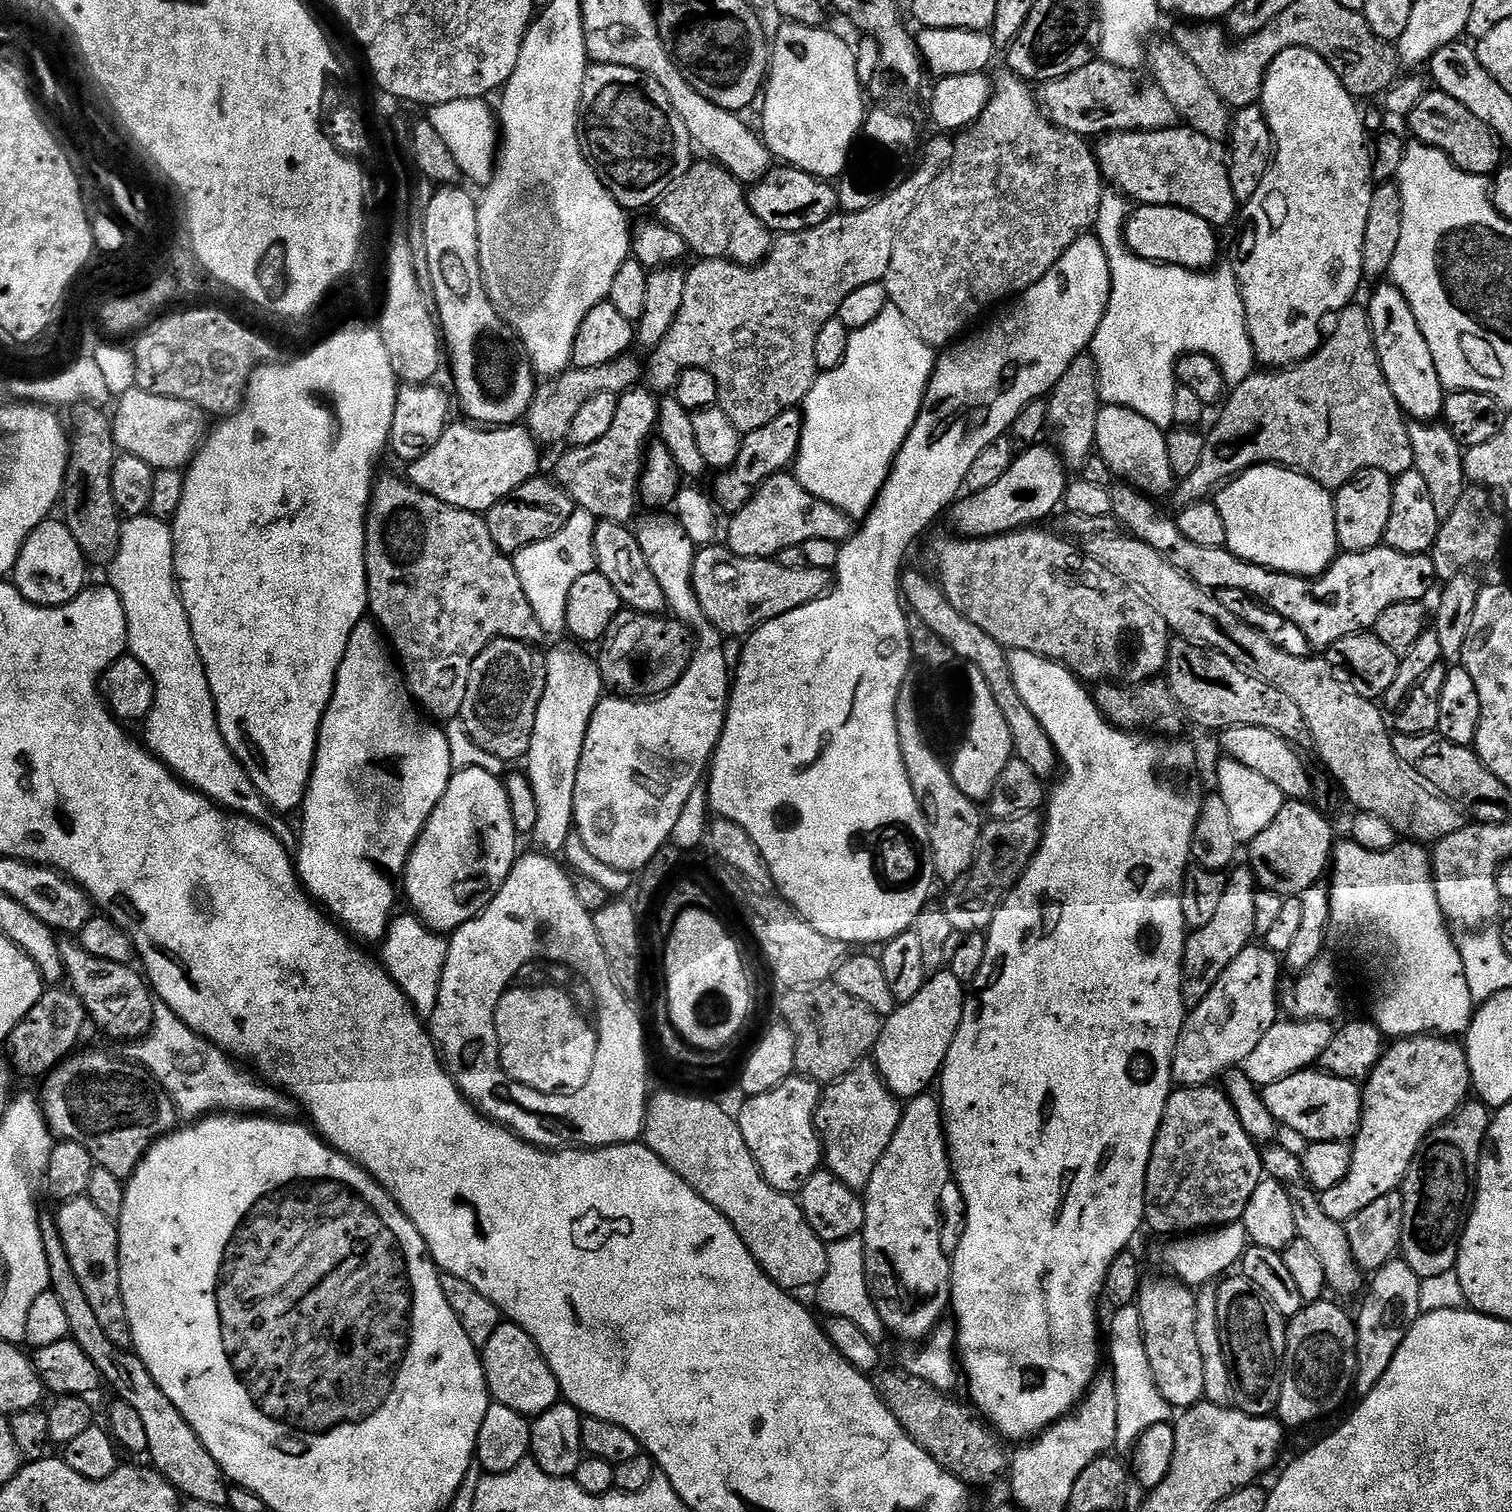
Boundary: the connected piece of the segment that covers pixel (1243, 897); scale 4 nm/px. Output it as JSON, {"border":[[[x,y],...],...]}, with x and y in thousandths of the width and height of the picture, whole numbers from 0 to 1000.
{"border":[[[817,573],[812,577],[811,591],[808,591],[808,597],[806,599],[806,603],[803,607],[798,610],[798,612],[790,614],[783,623],[783,649],[782,649],[782,657],[784,665],[790,665],[800,657],[803,649],[808,647],[811,639],[821,631],[825,625],[829,624],[831,619],[831,610],[829,610],[829,594],[832,589],[831,579],[827,573]]]}

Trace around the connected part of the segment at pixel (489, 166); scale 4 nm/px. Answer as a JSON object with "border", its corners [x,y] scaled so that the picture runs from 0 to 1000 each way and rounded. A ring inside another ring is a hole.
{"border":[[[322,65],[304,66],[303,67],[292,67],[285,69],[282,79],[286,81],[287,86],[295,94],[298,102],[300,102],[300,107],[303,107],[305,117],[312,122],[322,123],[328,114],[329,105],[329,79],[327,71],[323,69]]]}

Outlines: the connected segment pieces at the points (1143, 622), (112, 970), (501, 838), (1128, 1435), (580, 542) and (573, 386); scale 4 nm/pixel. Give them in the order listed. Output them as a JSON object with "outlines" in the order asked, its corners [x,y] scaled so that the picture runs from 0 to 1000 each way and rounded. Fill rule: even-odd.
{"outlines":[[[[675,351],[674,352],[666,352],[664,354],[652,354],[650,356],[644,356],[629,356],[630,357],[619,357],[616,360],[616,373],[619,375],[618,380],[620,386],[624,389],[626,396],[631,398],[631,403],[636,403],[644,414],[652,417],[657,425],[660,425],[663,428],[667,430],[681,430],[681,433],[685,434],[691,434],[692,437],[696,437],[700,439],[704,439],[706,442],[714,447],[715,450],[720,451],[737,451],[739,452],[755,452],[757,450],[765,449],[772,441],[772,427],[774,425],[774,416],[769,406],[761,401],[742,382],[734,380],[731,374],[724,372],[711,359],[702,356],[700,354],[695,354],[693,352],[685,352],[688,351]]],[[[48,620],[40,622],[40,636],[44,650],[54,663],[58,674],[60,677],[62,675],[73,687],[89,689],[98,685],[101,681],[102,657],[97,647],[89,643],[89,640],[62,634],[62,631],[54,628]]],[[[315,508],[300,510],[295,520],[295,525],[292,525],[292,530],[287,533],[279,552],[270,566],[270,572],[267,573],[266,590],[270,592],[272,597],[272,603],[281,613],[290,618],[298,618],[309,608],[317,606],[320,600],[328,593],[343,568],[341,556],[343,552],[340,549],[340,541],[337,541],[337,530],[333,522],[333,516]]],[[[751,862],[739,865],[735,868],[735,874],[731,876],[731,894],[735,896],[734,912],[738,915],[739,922],[739,948],[737,960],[741,962],[748,961],[751,955],[761,946],[761,943],[772,942],[776,938],[775,929],[769,925],[769,919],[763,914],[761,906],[761,898],[758,896],[758,888],[755,882],[755,872]]],[[[382,337],[377,345],[374,345],[374,348],[366,353],[366,356],[353,358],[341,366],[343,385],[345,385],[345,390],[348,390],[348,398],[351,398],[351,403],[353,403],[353,409],[356,409],[360,419],[374,417],[374,396],[377,393],[377,388],[380,388],[385,380],[394,378],[393,351],[395,346],[394,342]]],[[[413,234],[398,242],[376,243],[375,246],[360,251],[355,256],[349,269],[348,282],[358,294],[370,293],[372,294],[376,290],[377,279],[380,279],[382,271],[385,271],[385,266],[393,263],[393,261],[403,261],[404,259],[412,261],[423,253],[423,241],[418,236],[418,234]]]]}

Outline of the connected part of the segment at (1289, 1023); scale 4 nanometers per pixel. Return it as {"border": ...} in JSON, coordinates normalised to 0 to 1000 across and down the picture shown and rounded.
{"border":[[[847,674],[829,692],[829,695],[823,700],[821,708],[825,711],[827,716],[831,718],[837,718],[843,716],[848,716],[848,713],[853,713],[853,710],[858,710],[867,707],[873,700],[873,698],[880,692],[882,685],[882,678],[877,675]]]}

